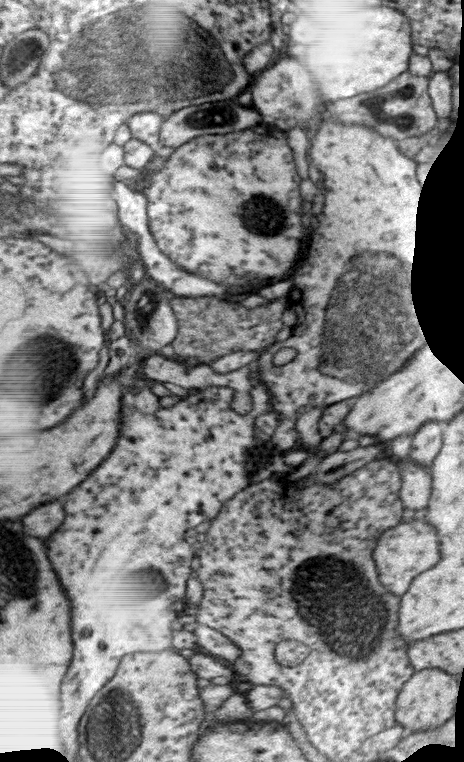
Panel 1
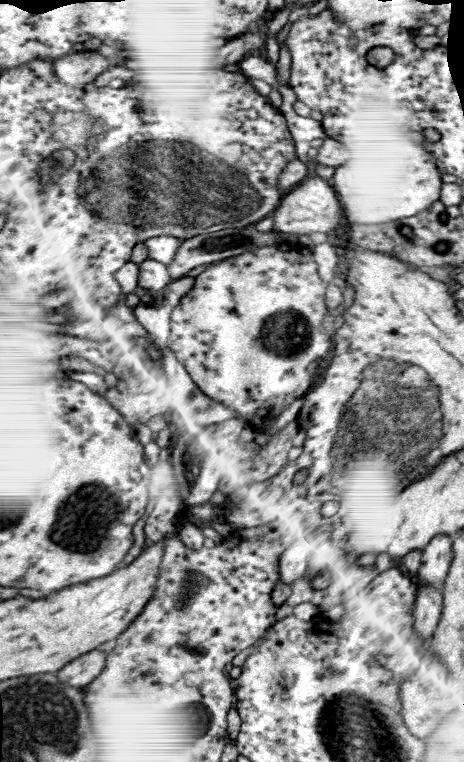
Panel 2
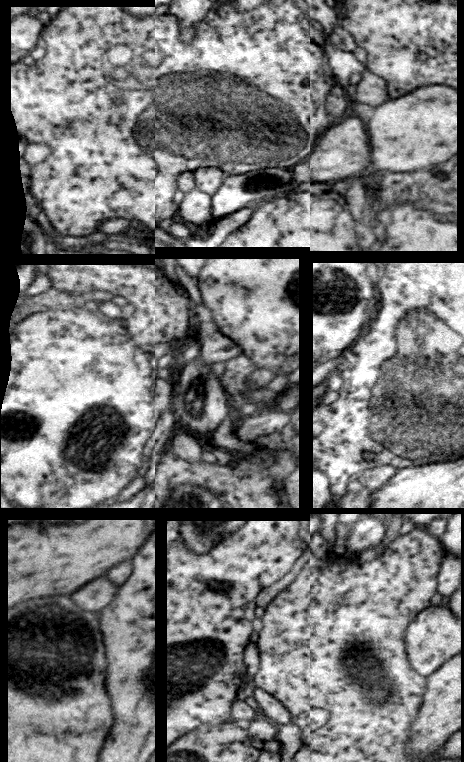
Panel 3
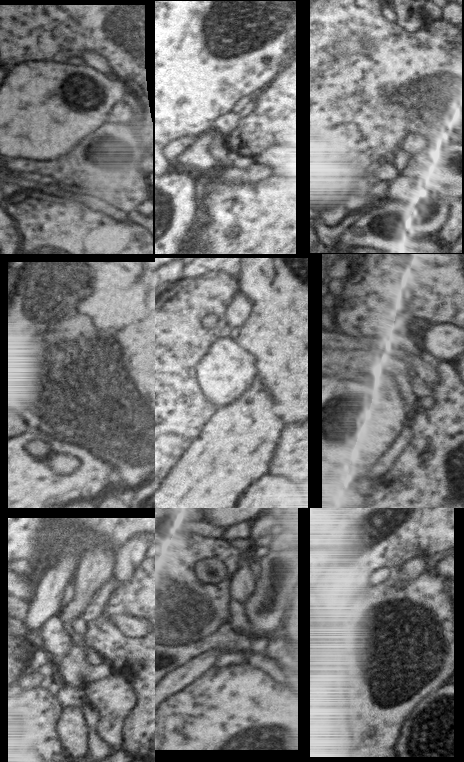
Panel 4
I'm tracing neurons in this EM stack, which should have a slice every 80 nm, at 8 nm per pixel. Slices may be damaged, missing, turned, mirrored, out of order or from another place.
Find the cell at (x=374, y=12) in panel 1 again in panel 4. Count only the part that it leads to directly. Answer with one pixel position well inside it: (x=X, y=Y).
(x=42, y=110)

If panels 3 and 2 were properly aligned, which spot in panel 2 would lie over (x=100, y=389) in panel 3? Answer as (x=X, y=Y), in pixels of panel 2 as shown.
(x=86, y=468)

